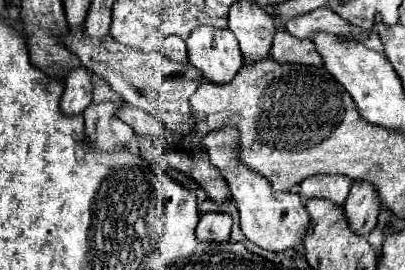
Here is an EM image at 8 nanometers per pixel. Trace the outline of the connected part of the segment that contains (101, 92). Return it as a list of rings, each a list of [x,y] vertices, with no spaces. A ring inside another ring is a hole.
[[[94,75],[93,102],[101,103],[106,101],[116,101],[122,103],[122,98],[110,89],[109,85],[99,77]]]

